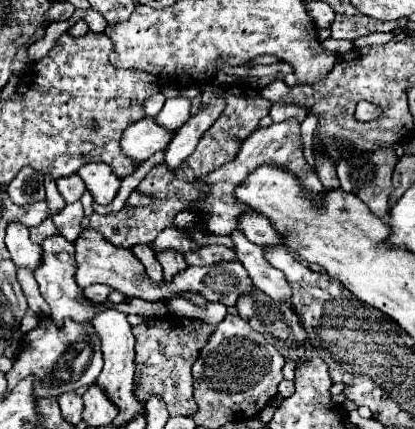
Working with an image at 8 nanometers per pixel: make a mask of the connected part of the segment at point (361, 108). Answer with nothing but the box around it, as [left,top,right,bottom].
[356,102,380,120]

